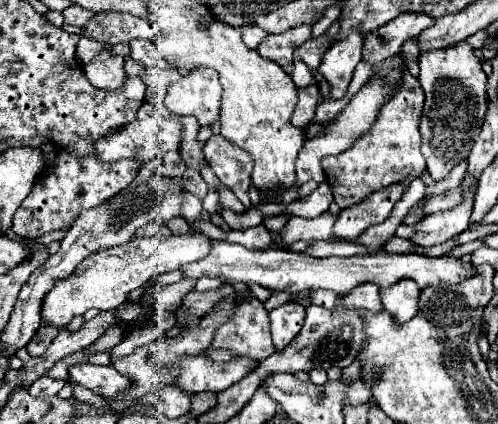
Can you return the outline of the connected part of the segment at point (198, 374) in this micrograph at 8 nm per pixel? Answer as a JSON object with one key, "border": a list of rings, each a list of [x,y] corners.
{"border":[[[204,355],[184,357],[178,365],[178,385],[186,393],[202,393],[202,391],[214,391],[228,389],[228,385],[234,385],[244,375],[248,375],[252,369],[252,359],[240,357],[236,361],[228,363],[214,363],[212,359]]]}

